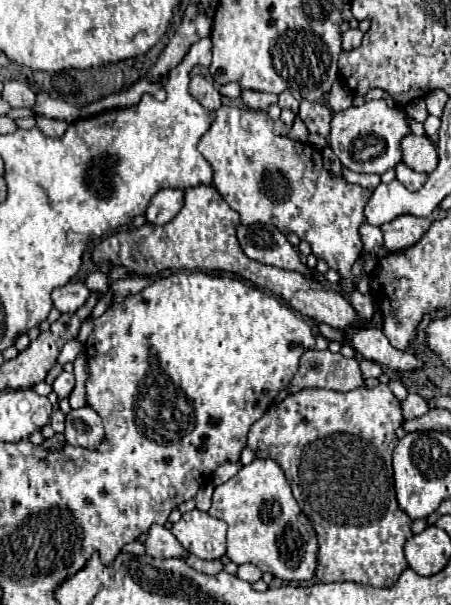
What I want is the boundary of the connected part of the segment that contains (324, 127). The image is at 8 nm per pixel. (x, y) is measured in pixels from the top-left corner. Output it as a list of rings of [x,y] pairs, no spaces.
[[[302,100],[298,116],[304,120],[304,124],[308,126],[310,132],[328,136],[328,132],[330,132],[330,120],[332,120],[332,110],[326,104]]]

